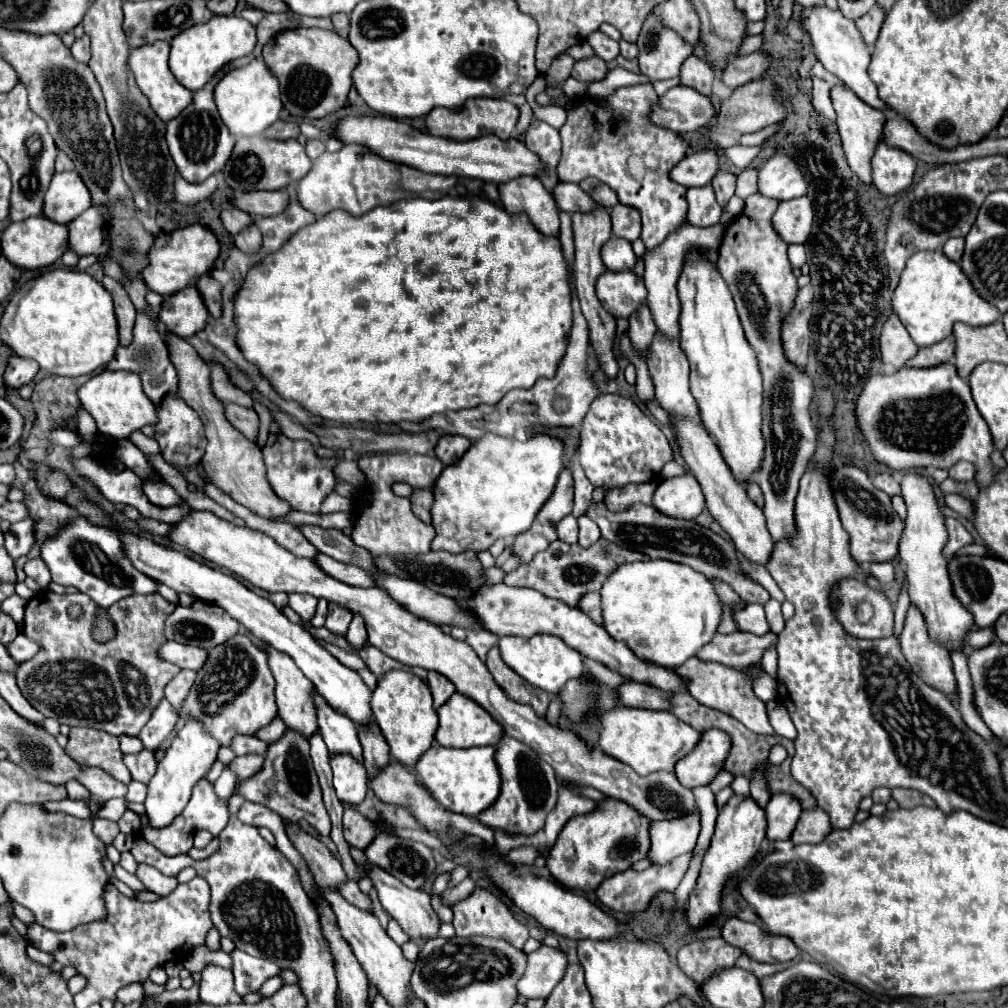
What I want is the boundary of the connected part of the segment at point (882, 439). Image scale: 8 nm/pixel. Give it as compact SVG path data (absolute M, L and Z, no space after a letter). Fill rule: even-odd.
M952 362L936 368L900 368L894 374L868 378L856 402L856 426L864 436L874 460L896 470L952 468L964 460L976 466L978 488L994 482L996 468L990 460L994 450L988 424L980 416L970 386L956 372Z

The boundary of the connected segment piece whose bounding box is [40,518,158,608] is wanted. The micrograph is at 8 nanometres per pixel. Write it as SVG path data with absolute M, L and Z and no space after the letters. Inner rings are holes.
M84 518L74 520L68 528L42 544L42 560L52 572L52 580L62 586L74 586L88 594L98 606L108 608L118 600L132 594L156 594L158 582L144 572L136 570L128 560L120 534L112 528L94 526Z

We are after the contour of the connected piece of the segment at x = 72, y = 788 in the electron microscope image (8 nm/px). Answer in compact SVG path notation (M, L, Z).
M70 780L66 784L66 790L68 790L68 798L72 798L72 800L84 800L86 804L90 804L90 792L88 792L88 788L84 788L78 780Z

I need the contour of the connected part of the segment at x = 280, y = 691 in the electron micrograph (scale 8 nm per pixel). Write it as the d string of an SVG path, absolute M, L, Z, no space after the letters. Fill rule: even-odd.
M272 646L266 648L266 656L268 656L268 666L276 678L276 704L278 704L278 716L286 722L288 728L296 728L296 732L304 734L306 738L312 736L312 732L318 728L316 724L316 704L314 702L314 684L310 684L310 680L300 674L300 668L294 664L294 660L286 654L280 652Z

